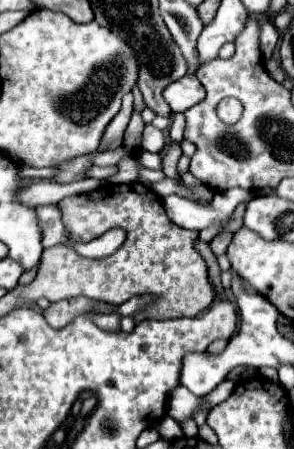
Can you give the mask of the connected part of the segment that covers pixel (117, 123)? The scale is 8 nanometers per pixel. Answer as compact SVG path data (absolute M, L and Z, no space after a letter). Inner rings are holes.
M132 92L124 94L120 112L118 112L118 114L112 118L112 122L106 126L104 136L102 136L102 142L106 144L106 150L116 150L116 148L120 148L120 146L124 144L124 132L126 132L126 126L128 126L128 122L130 122L132 102L134 102Z

